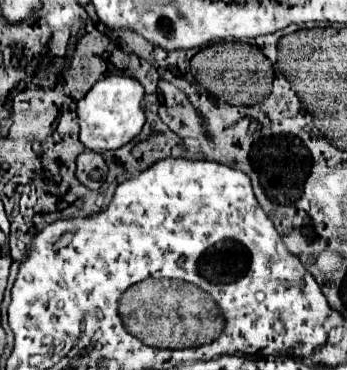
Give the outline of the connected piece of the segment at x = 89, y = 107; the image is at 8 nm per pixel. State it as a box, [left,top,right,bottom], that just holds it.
[77,75,145,151]

